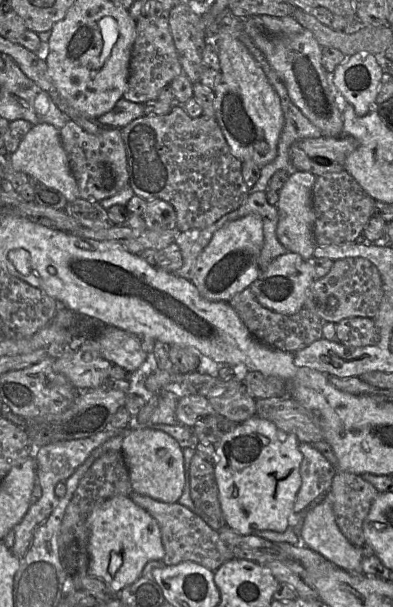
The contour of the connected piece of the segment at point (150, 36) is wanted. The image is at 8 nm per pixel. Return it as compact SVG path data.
M144 16L136 20L136 38L133 44L127 88L123 99L140 104L155 102L161 90L183 72L167 17Z

